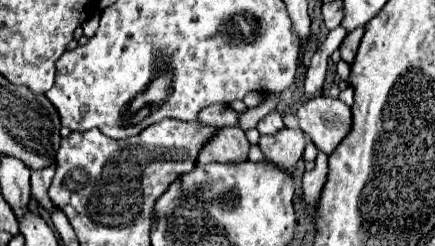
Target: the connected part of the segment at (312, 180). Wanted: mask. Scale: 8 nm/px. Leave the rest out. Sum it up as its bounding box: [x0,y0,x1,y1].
[302,152,328,206]

